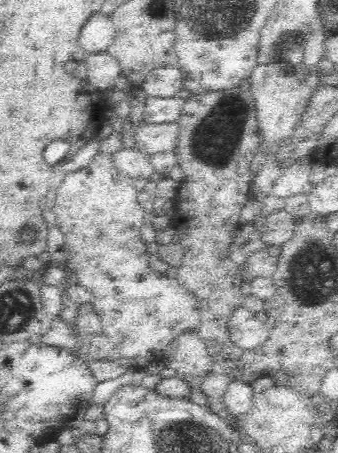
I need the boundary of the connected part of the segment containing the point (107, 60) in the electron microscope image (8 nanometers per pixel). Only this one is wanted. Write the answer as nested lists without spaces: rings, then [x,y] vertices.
[[[107,52],[86,57],[86,75],[89,77],[89,84],[104,93],[114,88],[115,80],[121,73],[119,61]]]

